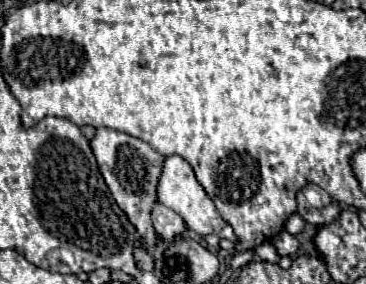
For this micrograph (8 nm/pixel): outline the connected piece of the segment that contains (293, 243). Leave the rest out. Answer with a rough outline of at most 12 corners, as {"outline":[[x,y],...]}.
{"outline":[[285,230],[273,238],[279,256],[293,256],[299,242]]}

